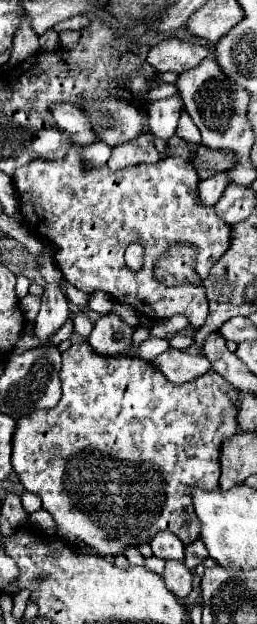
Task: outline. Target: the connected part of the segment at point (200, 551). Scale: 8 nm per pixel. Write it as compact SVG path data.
M197 538L193 544L187 544L187 546L185 546L185 560L183 560L183 564L185 564L189 570L195 570L195 566L201 564L207 556L209 556L209 554L207 554L207 548L205 548L203 540Z

